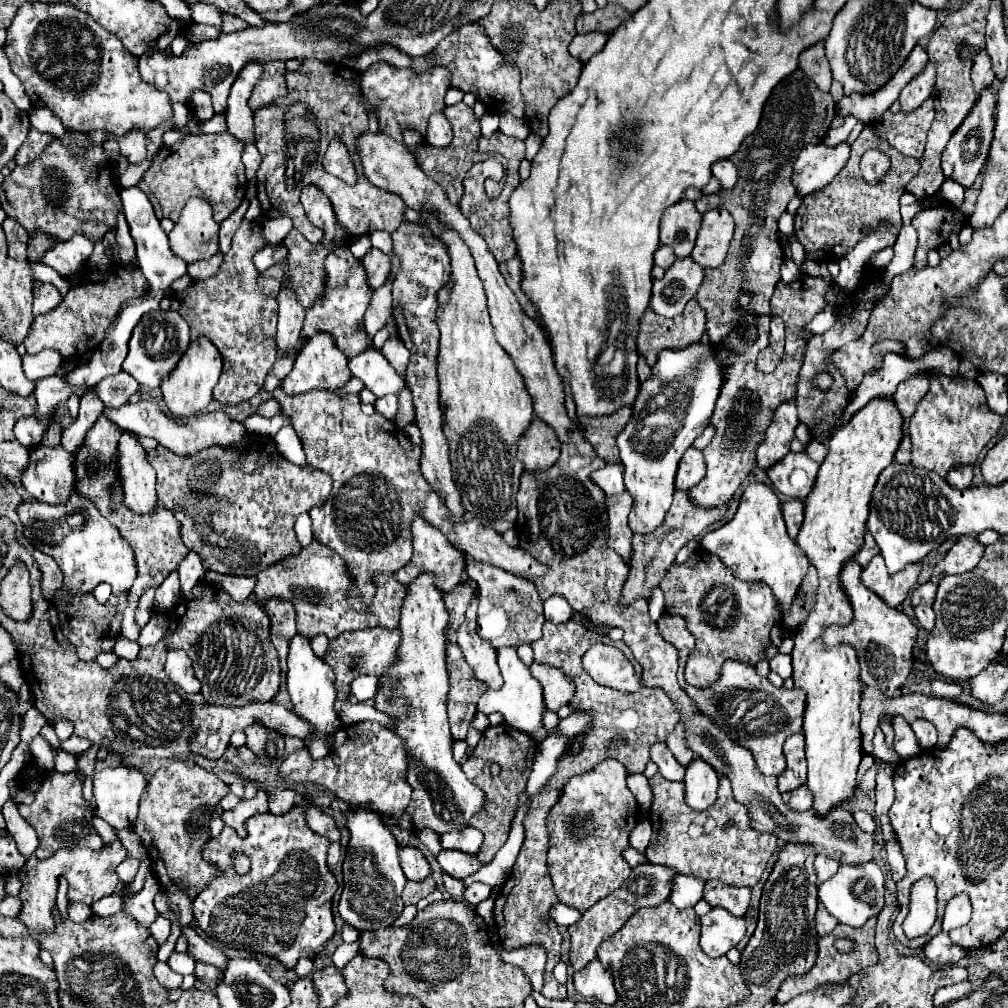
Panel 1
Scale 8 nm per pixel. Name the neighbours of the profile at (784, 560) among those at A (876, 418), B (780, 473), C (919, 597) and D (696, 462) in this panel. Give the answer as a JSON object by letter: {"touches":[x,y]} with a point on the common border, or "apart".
{"A":{"touches":[802,550]},"B":{"touches":[775,489]},"C":"apart","D":"apart"}

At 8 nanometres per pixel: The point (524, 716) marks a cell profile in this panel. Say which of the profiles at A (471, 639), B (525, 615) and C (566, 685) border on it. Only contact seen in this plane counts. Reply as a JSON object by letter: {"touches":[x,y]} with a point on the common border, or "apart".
{"A":{"touches":[499,670]},"B":{"touches":[506,647]},"C":{"touches":[541,688]}}

